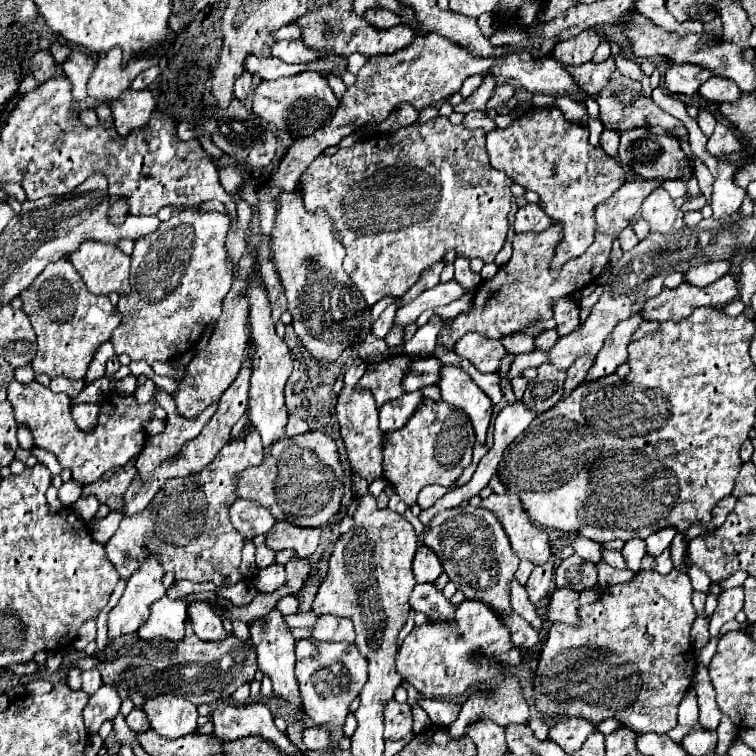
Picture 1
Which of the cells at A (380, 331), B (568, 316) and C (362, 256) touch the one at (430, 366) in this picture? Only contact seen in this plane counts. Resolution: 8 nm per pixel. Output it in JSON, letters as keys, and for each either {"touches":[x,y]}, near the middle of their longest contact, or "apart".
{"A":"apart","B":"apart","C":"apart"}

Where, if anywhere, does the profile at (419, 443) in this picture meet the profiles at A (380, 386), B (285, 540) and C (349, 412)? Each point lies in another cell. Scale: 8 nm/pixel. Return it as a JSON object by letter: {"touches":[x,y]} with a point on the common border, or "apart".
{"A":"apart","B":"apart","C":{"touches":[382,456]}}

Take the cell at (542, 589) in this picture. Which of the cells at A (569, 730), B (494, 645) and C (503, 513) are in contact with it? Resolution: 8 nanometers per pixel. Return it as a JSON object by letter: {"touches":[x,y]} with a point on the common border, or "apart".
{"A":"apart","B":"apart","C":{"touches":[544,563]}}

